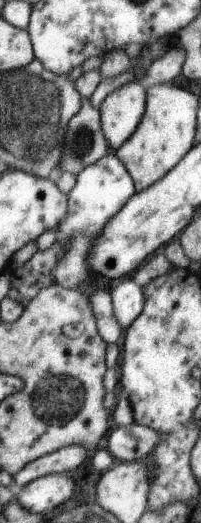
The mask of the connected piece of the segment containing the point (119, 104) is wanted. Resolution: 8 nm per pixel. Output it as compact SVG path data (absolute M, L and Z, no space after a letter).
M132 81L110 92L100 105L102 130L111 151L120 148L138 128L146 110L146 89Z

